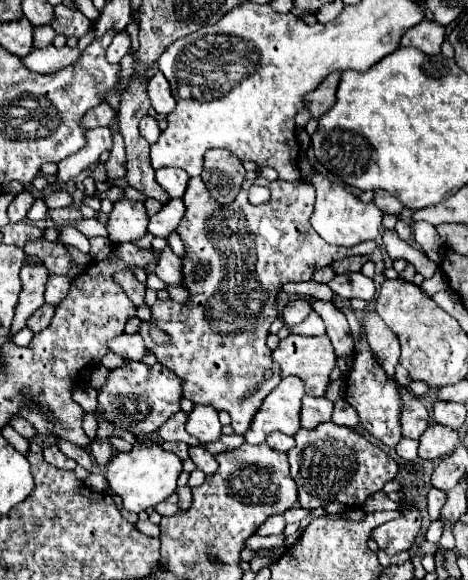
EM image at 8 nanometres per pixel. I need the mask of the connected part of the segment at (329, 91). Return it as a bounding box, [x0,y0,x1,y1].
[304,73,340,119]

